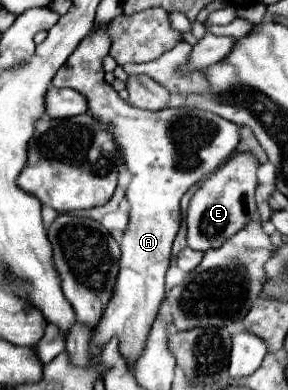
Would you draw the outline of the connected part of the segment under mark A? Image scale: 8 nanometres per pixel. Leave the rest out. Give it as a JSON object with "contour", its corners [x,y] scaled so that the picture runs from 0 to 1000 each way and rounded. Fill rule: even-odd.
{"contour":[[[378,62],[337,67],[274,108],[274,118],[191,190],[184,221],[267,231],[302,251],[316,297],[392,349],[455,441],[455,472],[441,482],[455,538],[448,579],[420,615],[413,713],[399,754],[323,862],[316,903],[337,882],[406,862],[420,908],[462,933],[490,908],[517,836],[538,821],[552,779],[573,759],[573,697],[587,687],[594,626],[628,579],[622,518],[670,472],[747,441],[802,400],[802,390],[816,390],[830,338],[809,313],[712,282],[628,272],[524,287],[448,272],[358,200],[358,149],[378,138],[385,118],[372,67]]]}

